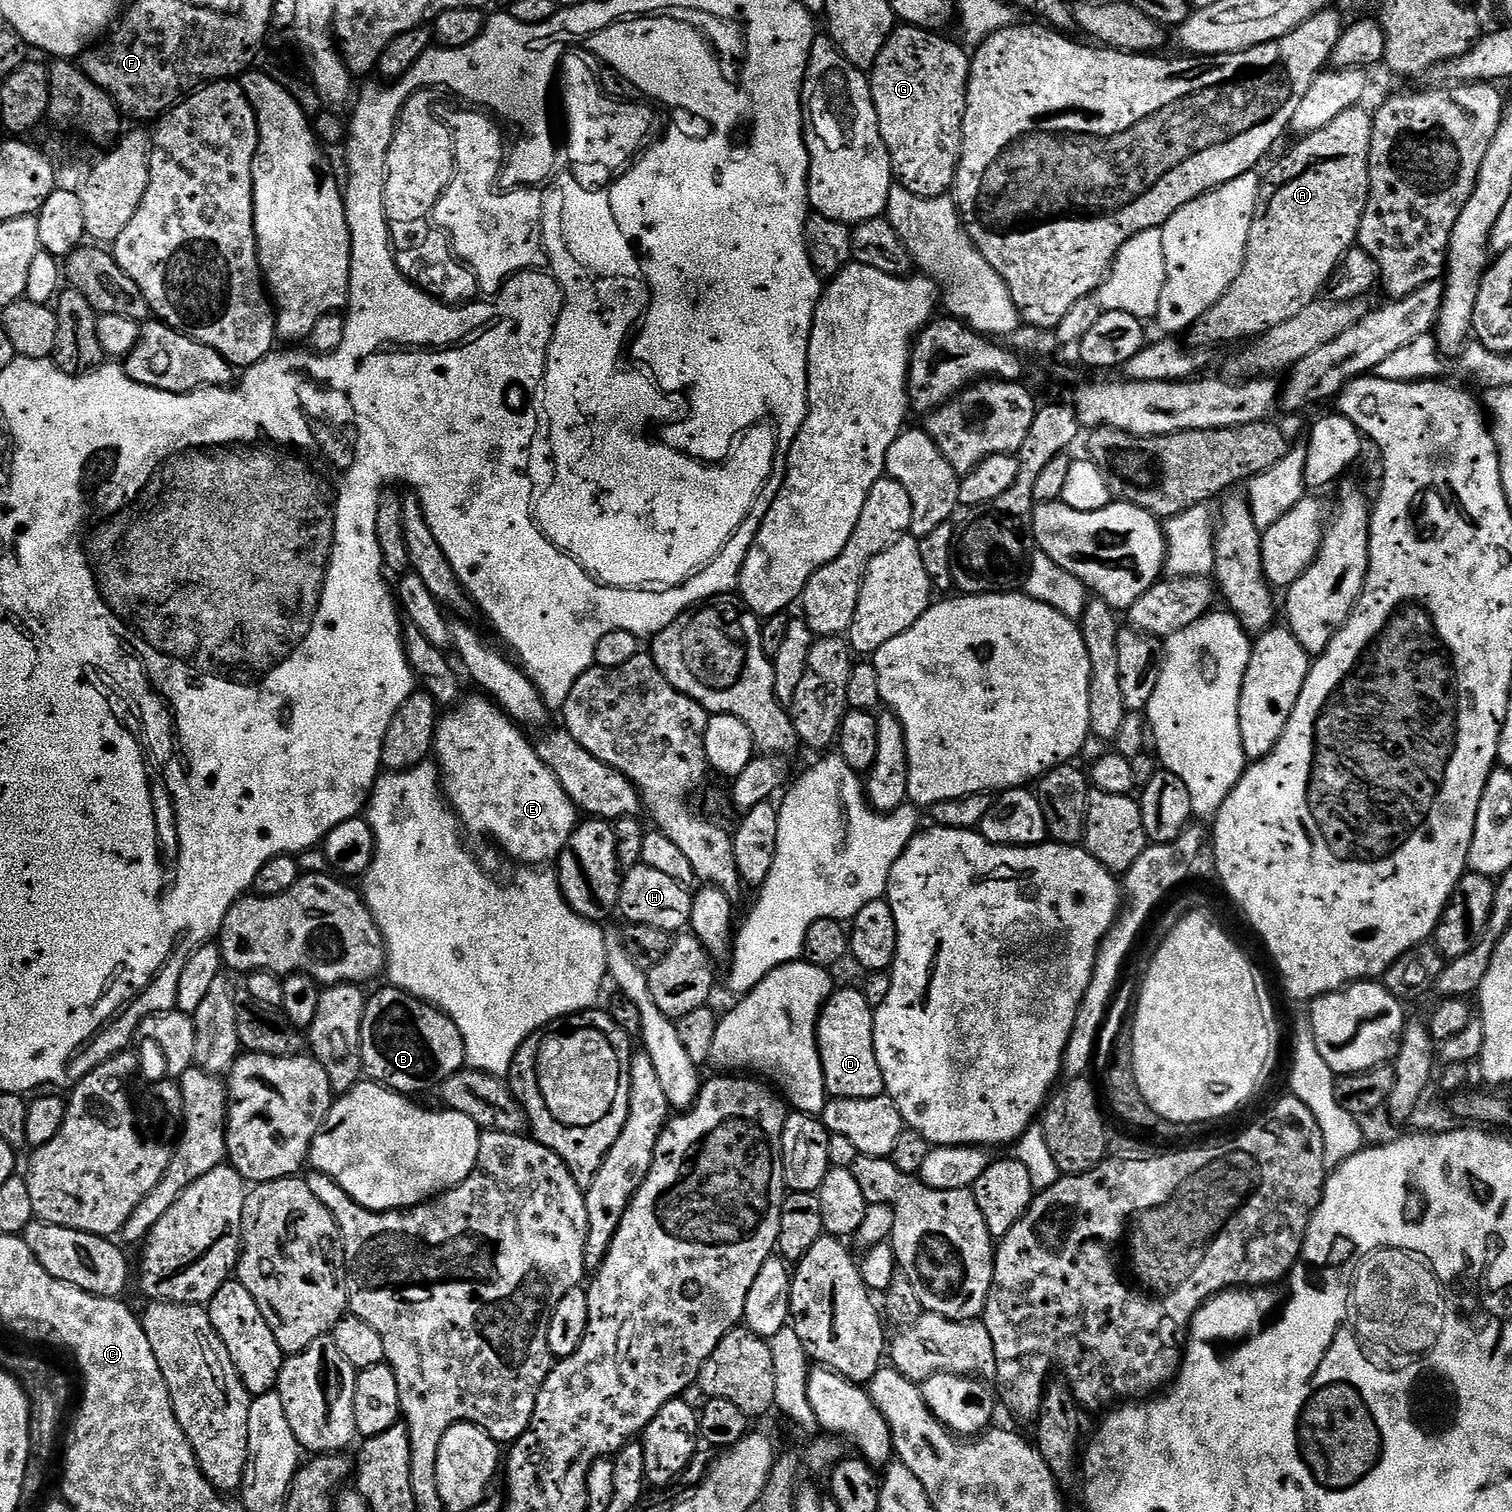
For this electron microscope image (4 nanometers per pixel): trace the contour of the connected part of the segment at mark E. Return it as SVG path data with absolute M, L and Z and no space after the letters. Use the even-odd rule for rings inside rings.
M475 694L467 700L461 699L451 710L445 711L439 717L436 726L436 742L434 745L434 760L440 770L440 782L444 789L444 799L449 808L452 809L455 819L460 821L460 827L469 837L472 836L489 836L506 855L512 860L517 860L520 866L544 866L547 860L555 861L559 857L560 852L566 846L566 842L570 838L570 834L576 829L578 823L578 809L576 804L568 797L566 790L562 790L562 782L558 782L558 778L554 778L554 774L550 770L550 766L546 766L546 762L542 762L542 758L538 758L535 743L530 739L527 740L523 736L525 733L521 731L515 720L512 720L504 713L503 708L491 699L485 698L483 695Z

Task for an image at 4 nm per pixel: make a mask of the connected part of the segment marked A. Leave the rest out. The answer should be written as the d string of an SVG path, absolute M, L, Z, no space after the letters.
M1364 106L1342 110L1342 114L1338 114L1338 118L1334 118L1334 122L1330 122L1330 126L1326 126L1322 130L1314 130L1309 136L1297 139L1295 141L1297 144L1268 173L1263 173L1260 201L1256 203L1256 216L1252 220L1244 251L1244 265L1238 278L1226 290L1226 294L1222 294L1222 298L1218 298L1218 302L1214 302L1214 306L1210 306L1210 310L1206 310L1206 314L1202 314L1202 318L1195 320L1188 329L1186 340L1189 340L1187 343L1193 349L1208 350L1211 344L1232 344L1235 340L1248 342L1253 338L1259 338L1263 332L1269 332L1274 326L1282 326L1282 322L1286 322L1286 318L1294 318L1294 314L1301 312L1305 306L1310 306L1310 302L1314 302L1323 293L1320 292L1323 288L1325 291L1326 285L1331 281L1332 273L1336 271L1349 248L1357 243L1360 234L1362 214L1366 210L1368 201L1368 155L1372 141L1372 118L1373 113L1367 112Z

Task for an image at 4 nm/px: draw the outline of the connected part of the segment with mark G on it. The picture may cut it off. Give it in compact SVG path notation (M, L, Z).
M900 26L893 31L892 35L889 36L888 41L886 42L886 46L881 50L878 54L878 58L876 59L876 65L870 69L870 83L872 85L872 101L874 102L874 106L876 107L876 113L878 114L878 126L880 127L880 133L882 134L882 138L886 142L886 150L888 153L892 155L892 171L894 173L895 179L898 181L900 188L905 188L906 190L910 190L914 194L918 194L919 196L925 196L926 198L934 198L935 196L945 195L955 185L956 183L956 167L960 165L960 143L964 140L964 111L966 110L966 98L968 97L968 69L970 67L970 56L969 53L964 53L965 49L961 47L959 43L955 44L952 40L947 40L944 37L944 34L941 34L936 30L929 30L926 28L917 28L915 26Z

